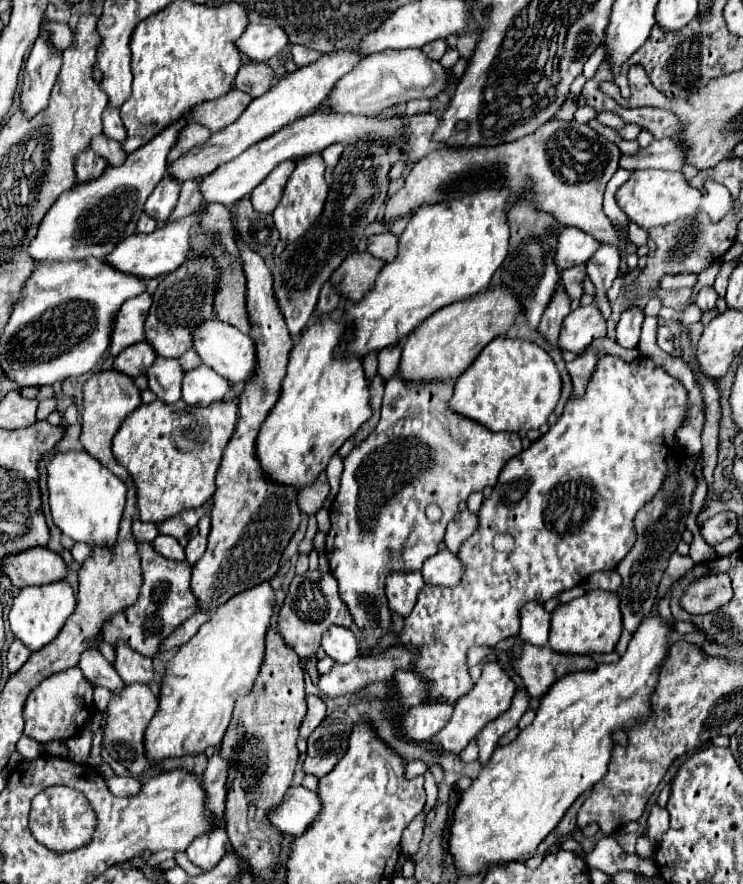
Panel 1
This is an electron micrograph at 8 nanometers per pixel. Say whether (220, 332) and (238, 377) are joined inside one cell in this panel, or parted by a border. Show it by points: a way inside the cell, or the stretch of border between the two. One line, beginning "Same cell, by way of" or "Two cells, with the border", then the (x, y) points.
Same cell, by way of (231, 355)

